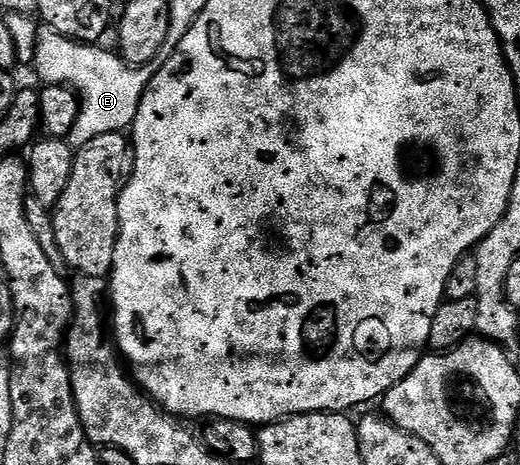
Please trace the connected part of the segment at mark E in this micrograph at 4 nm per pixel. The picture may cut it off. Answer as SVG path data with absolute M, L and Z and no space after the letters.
M42 24L37 30L37 49L33 53L31 62L32 68L37 68L37 73L42 77L45 85L67 85L77 92L81 98L81 110L79 119L75 119L75 127L71 127L68 135L68 142L74 147L80 147L91 143L95 135L111 135L128 130L133 124L135 115L139 111L139 103L145 94L145 88L151 83L151 79L156 75L158 66L156 64L144 67L134 67L128 63L121 65L101 65L105 61L105 53L102 46L97 43L82 43L72 41L70 37L64 37L61 33L56 33L50 25Z

